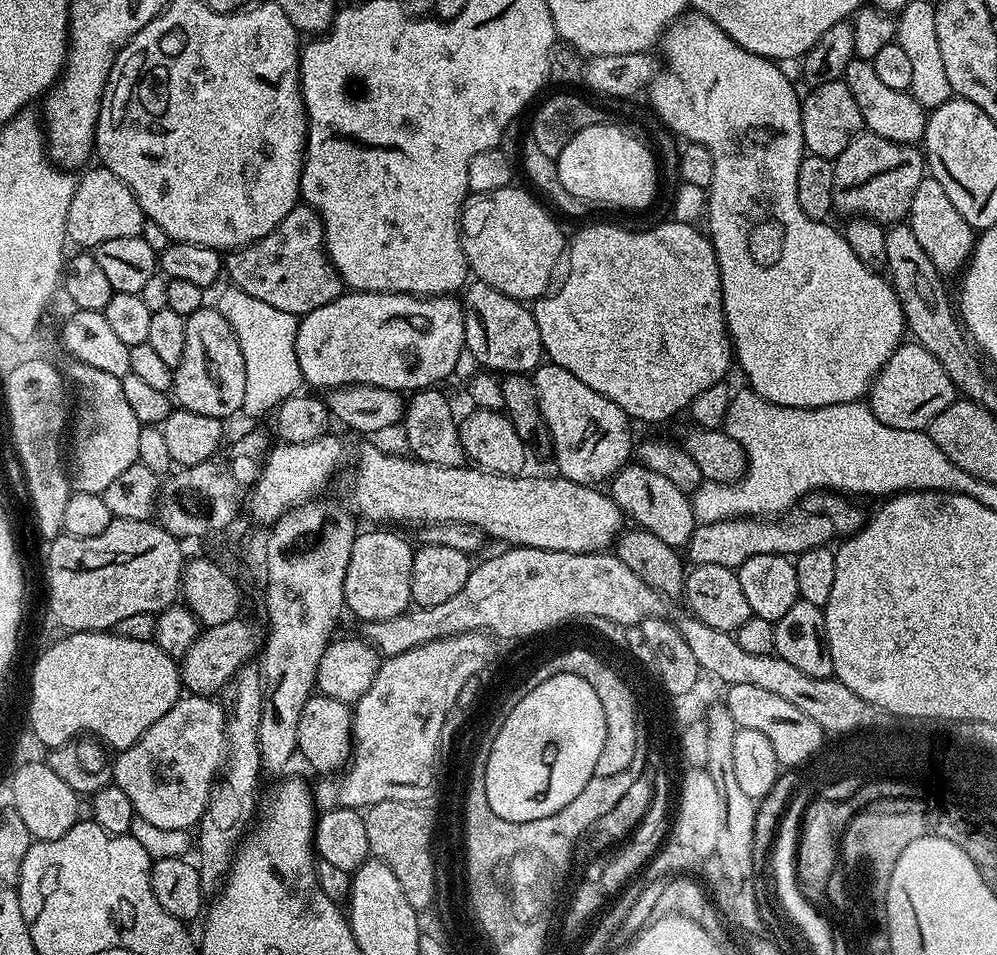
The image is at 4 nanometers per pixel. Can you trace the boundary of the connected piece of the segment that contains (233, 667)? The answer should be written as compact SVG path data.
M237 618L232 621L224 622L222 625L210 625L201 631L199 638L194 642L194 646L190 646L190 650L179 661L180 665L180 682L181 685L193 696L210 696L215 697L216 691L220 687L223 689L225 685L231 681L232 677L249 663L248 660L252 655L255 657L262 648L262 632L255 628L252 624L247 624L244 618Z

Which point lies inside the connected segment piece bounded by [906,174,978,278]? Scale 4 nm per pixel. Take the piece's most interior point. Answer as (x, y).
(948, 239)

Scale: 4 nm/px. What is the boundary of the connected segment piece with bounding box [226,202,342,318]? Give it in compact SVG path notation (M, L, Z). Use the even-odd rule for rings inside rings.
M297 203L295 208L282 218L282 222L270 234L262 239L247 244L245 248L229 251L226 256L226 276L229 276L235 287L246 290L250 298L258 298L278 310L286 310L286 314L294 314L297 318L305 316L310 310L318 310L318 306L326 306L326 302L334 302L342 294L342 281L336 267L328 261L328 253L324 251L324 224L320 215L307 204Z

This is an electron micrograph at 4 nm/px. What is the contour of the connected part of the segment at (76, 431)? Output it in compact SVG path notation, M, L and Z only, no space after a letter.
M79 362L69 363L66 376L76 383L74 388L74 415L70 420L70 484L75 491L102 494L114 478L130 470L138 462L138 434L142 425L134 418L134 410L122 394L121 377L94 370Z

